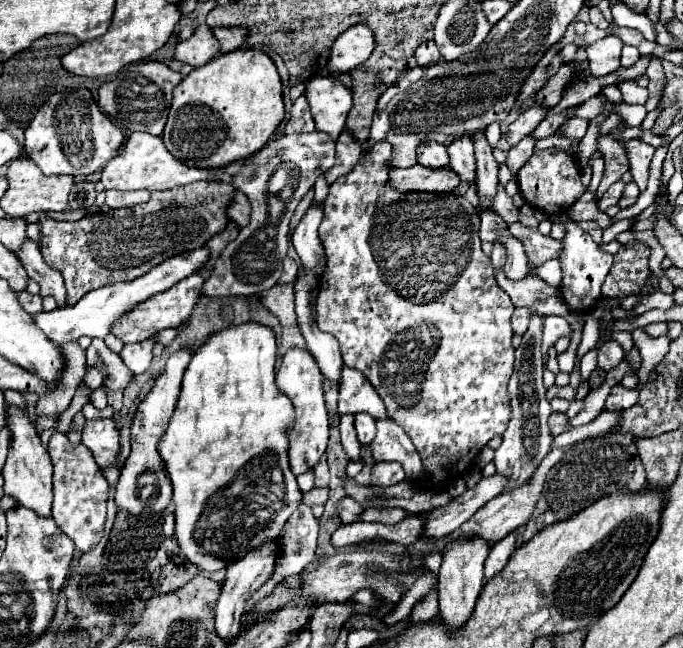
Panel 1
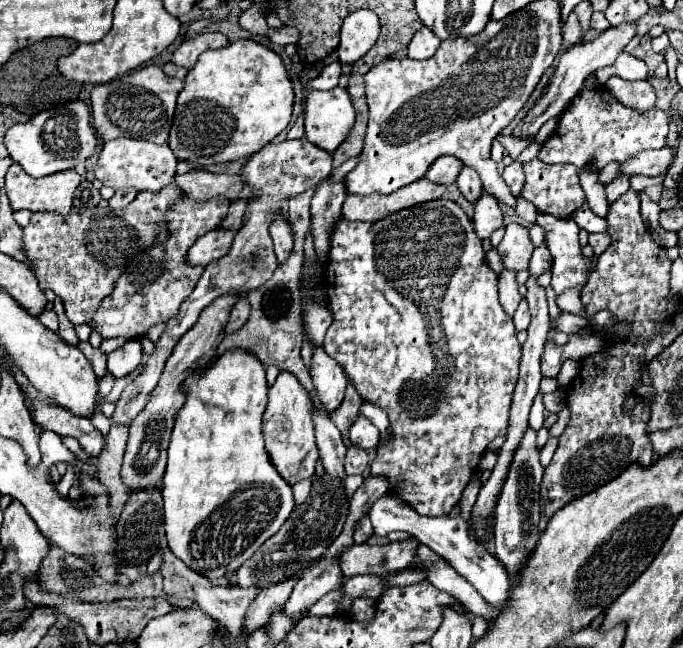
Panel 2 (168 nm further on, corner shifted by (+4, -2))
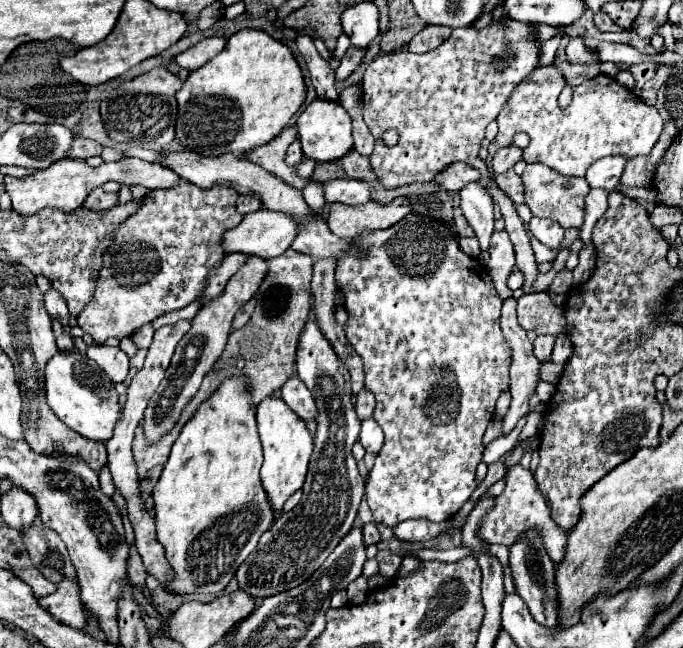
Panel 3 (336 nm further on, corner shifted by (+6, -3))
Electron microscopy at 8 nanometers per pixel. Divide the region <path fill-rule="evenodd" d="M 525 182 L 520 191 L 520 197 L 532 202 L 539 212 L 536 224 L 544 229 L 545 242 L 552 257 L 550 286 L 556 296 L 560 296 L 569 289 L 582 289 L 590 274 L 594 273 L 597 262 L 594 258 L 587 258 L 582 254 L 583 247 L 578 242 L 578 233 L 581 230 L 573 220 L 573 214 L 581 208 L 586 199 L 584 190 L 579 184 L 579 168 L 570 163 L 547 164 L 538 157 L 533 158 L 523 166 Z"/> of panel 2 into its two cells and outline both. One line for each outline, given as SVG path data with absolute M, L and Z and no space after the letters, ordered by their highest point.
M538 157L523 166L525 182L520 197L532 202L539 213L551 214L556 218L573 217L574 212L581 208L586 199L584 190L579 184L579 168L570 163L547 164Z
M539 213L535 222L546 232L545 242L552 257L551 282L549 285L556 296L560 296L560 294L569 289L584 288L586 281L590 278L590 274L594 273L597 262L594 261L594 258L587 258L582 254L583 247L578 242L578 233L581 228L578 227L576 221L573 220L573 217L556 218L556 216L551 214Z

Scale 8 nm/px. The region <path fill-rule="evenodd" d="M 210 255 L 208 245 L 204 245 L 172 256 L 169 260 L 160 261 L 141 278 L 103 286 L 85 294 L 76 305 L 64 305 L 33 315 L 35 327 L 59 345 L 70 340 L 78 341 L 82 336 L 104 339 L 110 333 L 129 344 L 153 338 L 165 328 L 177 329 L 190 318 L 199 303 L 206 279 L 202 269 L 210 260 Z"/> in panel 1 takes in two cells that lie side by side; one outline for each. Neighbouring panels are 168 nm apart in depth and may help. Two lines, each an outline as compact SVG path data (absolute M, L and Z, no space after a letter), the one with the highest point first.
M204 245L204 247L193 251L172 256L169 260L160 261L157 266L151 268L141 278L136 278L136 280L130 282L103 286L85 294L76 305L64 305L64 307L55 308L50 312L42 311L33 315L35 327L38 327L43 335L59 345L69 343L70 340L78 341L82 336L88 336L91 339L104 339L111 333L110 328L114 321L121 319L124 312L137 307L139 303L149 299L154 294L165 292L180 280L197 273L197 271L202 271L208 260L210 260L210 255L208 245Z
M197 271L197 273L180 280L165 292L150 296L149 299L139 303L137 307L124 312L121 319L115 320L110 328L111 334L114 334L116 338L120 338L123 343L129 344L153 338L154 335L165 330L165 328L179 328L181 324L190 318L194 308L197 307L205 279L206 274Z

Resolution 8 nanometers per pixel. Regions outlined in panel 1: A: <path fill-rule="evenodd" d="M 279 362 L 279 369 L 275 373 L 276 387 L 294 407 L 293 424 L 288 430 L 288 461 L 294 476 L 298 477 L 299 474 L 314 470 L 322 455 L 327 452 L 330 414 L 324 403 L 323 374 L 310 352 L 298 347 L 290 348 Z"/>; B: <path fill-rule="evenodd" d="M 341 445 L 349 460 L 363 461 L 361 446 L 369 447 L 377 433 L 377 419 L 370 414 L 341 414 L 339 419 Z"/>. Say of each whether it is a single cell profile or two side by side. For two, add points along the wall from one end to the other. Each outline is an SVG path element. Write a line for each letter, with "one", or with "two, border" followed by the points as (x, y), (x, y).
A: one
B: two, border (355, 415), (353, 424), (357, 440), (361, 445)

